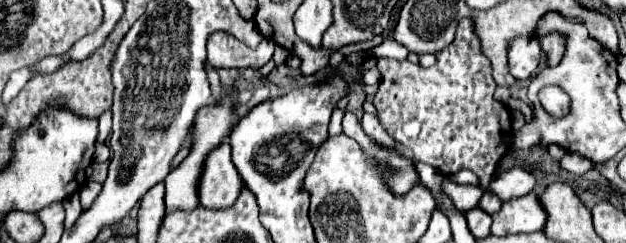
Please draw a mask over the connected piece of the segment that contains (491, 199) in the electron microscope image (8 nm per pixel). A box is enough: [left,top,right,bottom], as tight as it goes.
[479,191,503,215]

